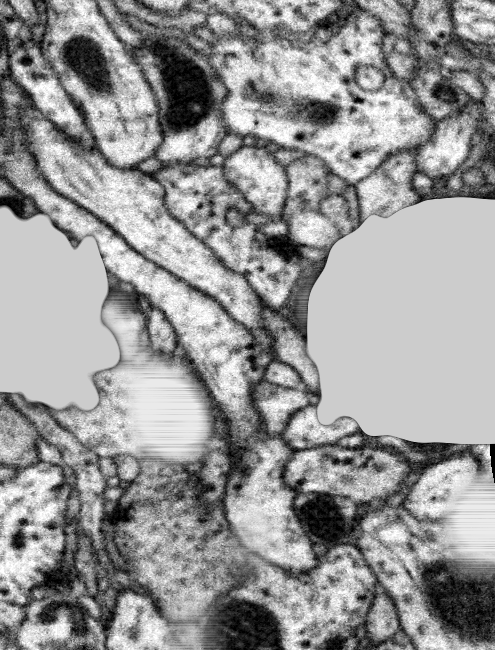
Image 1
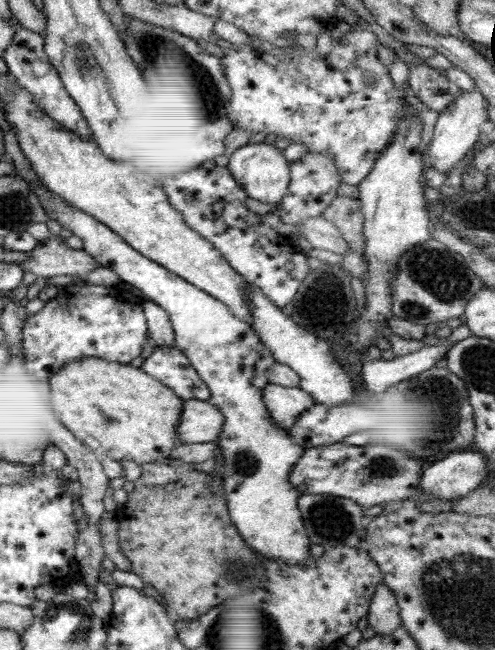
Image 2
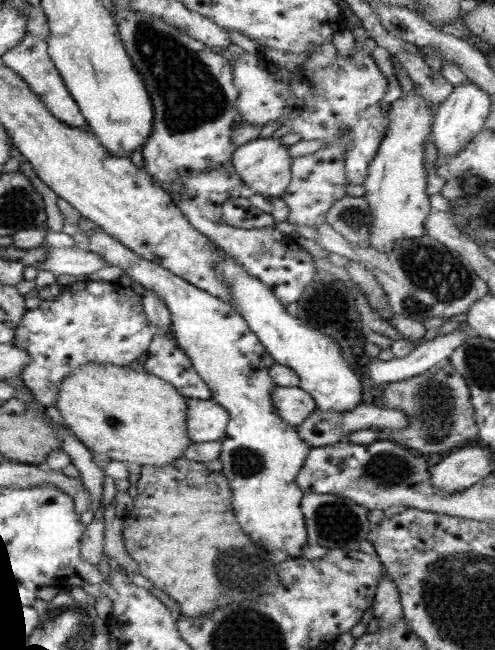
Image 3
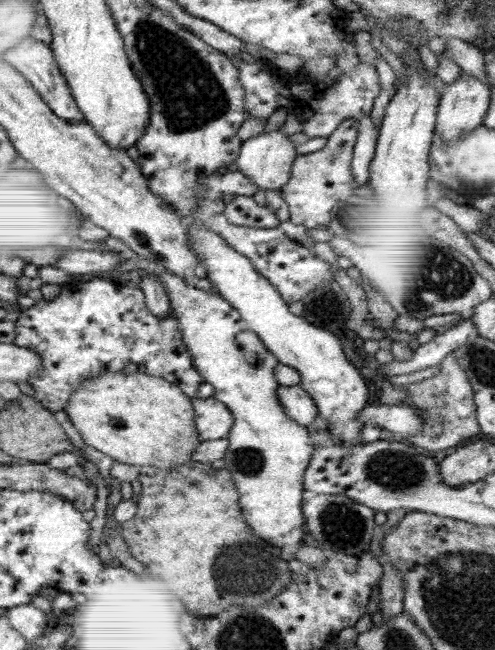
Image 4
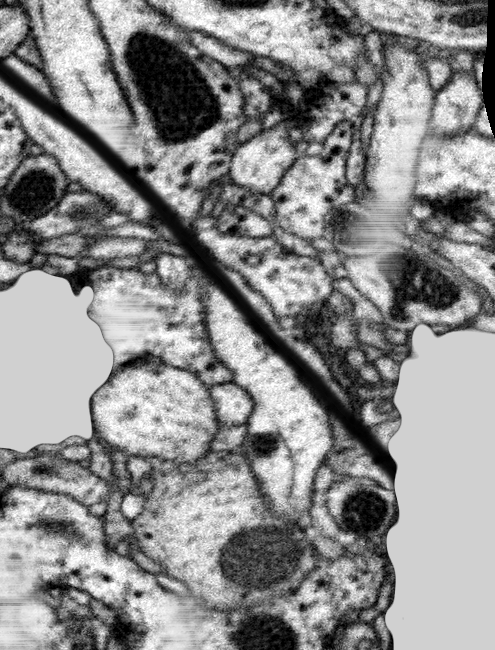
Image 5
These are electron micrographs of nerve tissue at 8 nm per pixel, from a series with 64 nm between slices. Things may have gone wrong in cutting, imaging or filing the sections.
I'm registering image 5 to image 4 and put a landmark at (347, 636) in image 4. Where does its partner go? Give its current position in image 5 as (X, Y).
(360, 622)

